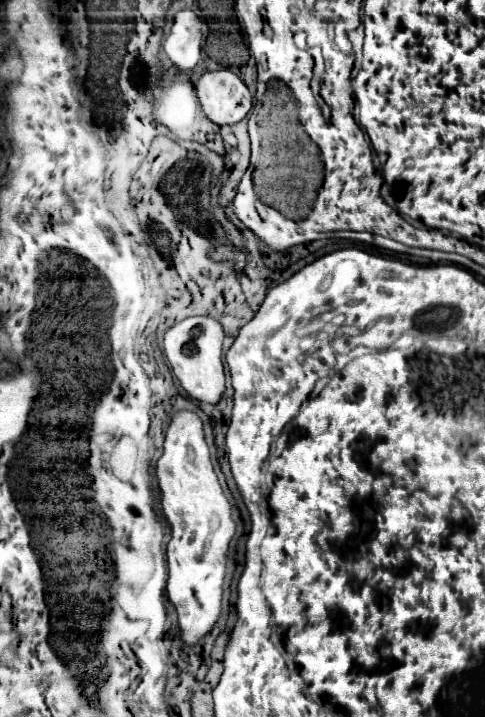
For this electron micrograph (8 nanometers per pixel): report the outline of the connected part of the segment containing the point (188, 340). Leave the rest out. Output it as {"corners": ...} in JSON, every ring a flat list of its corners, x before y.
{"corners":[[188,317,166,329,164,335,164,353,172,373,178,377,180,385,192,399,208,405,218,405,226,391,222,367,222,341,224,341,222,325,212,317]]}

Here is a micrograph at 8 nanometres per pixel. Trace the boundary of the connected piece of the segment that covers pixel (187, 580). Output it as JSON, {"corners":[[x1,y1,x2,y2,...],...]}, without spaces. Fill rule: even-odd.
{"corners":[[180,411,172,417,156,475,162,491,162,509,172,527,172,539,168,543,170,577,166,591,178,611,182,639,188,645,194,645,210,633,220,615,226,551,236,529,230,517,230,503,212,469,210,451,198,415]]}

